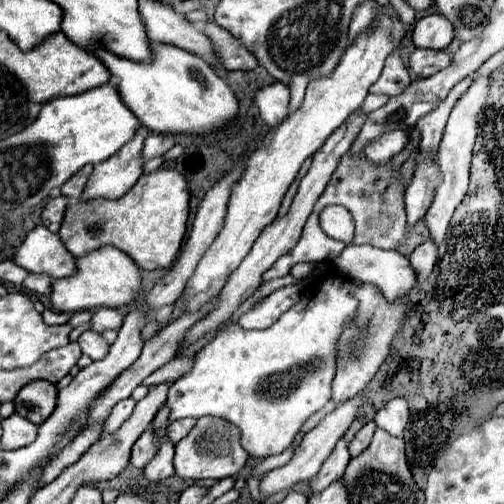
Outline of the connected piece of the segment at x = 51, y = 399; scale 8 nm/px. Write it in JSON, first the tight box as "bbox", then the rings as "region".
{"bbox":[12,380,58,424],"region":[[[36,380],[26,384],[12,402],[14,402],[16,414],[24,416],[34,424],[42,424],[54,412],[56,396],[58,396],[58,390],[52,382]]]}

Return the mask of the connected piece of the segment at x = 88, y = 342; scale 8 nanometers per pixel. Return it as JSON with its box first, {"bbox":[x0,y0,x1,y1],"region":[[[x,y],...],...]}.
{"bbox":[78,330,108,360],"region":[[[86,330],[80,334],[78,338],[78,344],[82,348],[82,354],[90,356],[92,360],[98,360],[98,358],[104,358],[108,354],[108,344],[106,340],[102,338],[102,334],[98,332],[92,332],[92,330]]]}

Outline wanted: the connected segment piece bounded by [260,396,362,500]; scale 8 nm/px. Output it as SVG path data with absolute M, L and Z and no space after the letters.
M356 396L356 398L348 400L348 402L344 402L342 406L338 406L338 408L336 408L334 412L330 412L328 416L324 416L324 418L320 420L320 424L304 436L304 440L300 442L300 446L294 450L294 456L290 458L290 462L284 464L284 466L280 466L280 468L270 470L270 472L260 480L260 494L262 494L262 498L266 500L266 498L270 498L270 496L276 494L276 492L290 490L294 484L306 482L306 480L314 478L314 476L318 474L320 466L324 464L324 460L326 460L326 458L330 456L330 452L334 450L336 442L338 442L338 440L342 438L342 434L350 428L350 424L352 424L352 420L354 420L356 410L358 410L360 404L362 404L362 402L360 402L360 396Z

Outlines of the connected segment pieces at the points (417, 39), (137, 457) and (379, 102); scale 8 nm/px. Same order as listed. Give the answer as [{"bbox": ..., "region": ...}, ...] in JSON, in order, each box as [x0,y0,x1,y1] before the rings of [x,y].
[{"bbox":[412,14,454,50],"region":[[[440,14],[420,18],[412,30],[412,42],[416,48],[444,50],[444,48],[448,48],[452,38],[454,38],[454,28]]]},{"bbox":[130,430,156,468],"region":[[[146,430],[138,440],[136,444],[132,446],[132,456],[130,456],[130,462],[138,468],[144,468],[152,456],[156,454],[156,438],[150,430]]]},{"bbox":[360,93,388,115],"region":[[[369,93],[364,102],[362,103],[362,105],[360,106],[361,111],[367,115],[370,112],[377,110],[378,108],[381,108],[382,106],[384,106],[384,104],[386,104],[386,102],[388,102],[388,97],[384,96],[384,95],[375,95],[375,94],[371,94]]]}]

